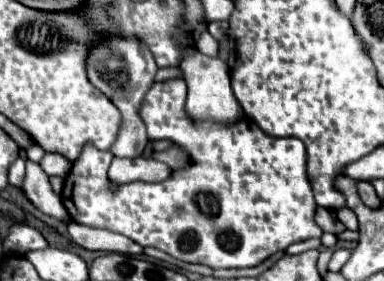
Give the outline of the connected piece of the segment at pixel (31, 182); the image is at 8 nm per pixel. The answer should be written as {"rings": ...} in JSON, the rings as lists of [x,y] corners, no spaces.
{"rings":[[[27,161],[27,175],[25,181],[21,185],[23,193],[27,195],[27,199],[45,215],[51,215],[55,219],[65,219],[67,217],[67,209],[61,203],[61,197],[53,193],[51,183],[47,173],[39,167],[39,163]]]}

